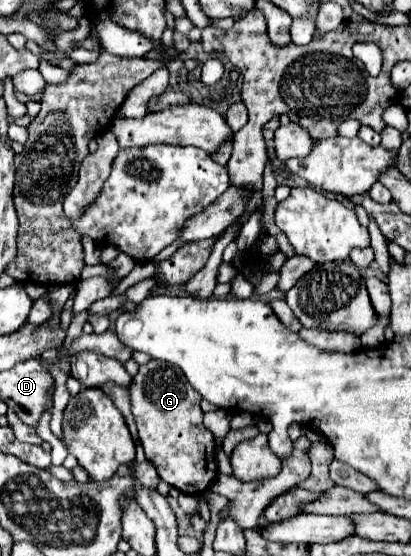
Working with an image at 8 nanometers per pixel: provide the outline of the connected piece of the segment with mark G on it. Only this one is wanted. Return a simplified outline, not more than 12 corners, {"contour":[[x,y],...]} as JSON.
{"contour":[[172,363],[130,385],[140,443],[186,495],[218,475],[200,395]]}

